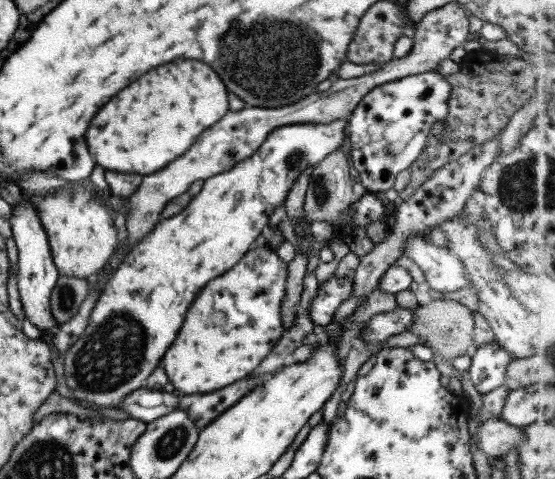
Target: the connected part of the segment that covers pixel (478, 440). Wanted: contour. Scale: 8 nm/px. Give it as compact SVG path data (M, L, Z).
M490 418L481 422L473 440L486 456L500 458L523 441L523 430L506 424L500 418Z

